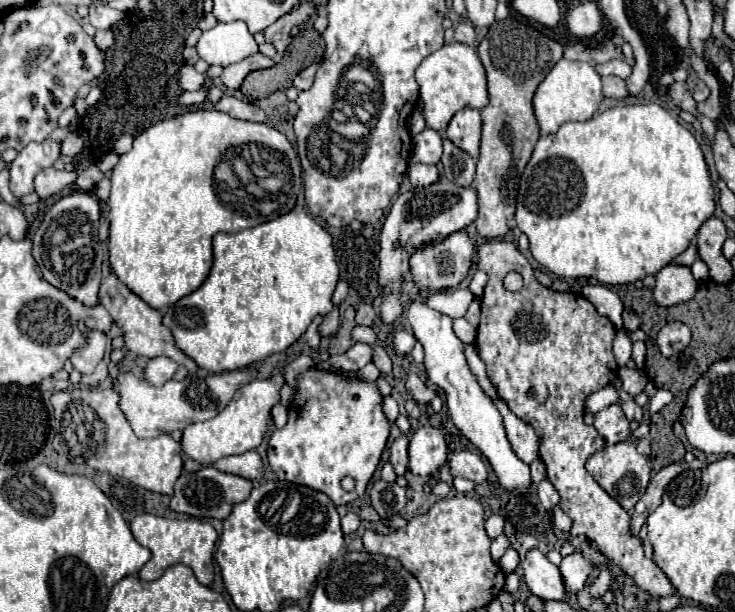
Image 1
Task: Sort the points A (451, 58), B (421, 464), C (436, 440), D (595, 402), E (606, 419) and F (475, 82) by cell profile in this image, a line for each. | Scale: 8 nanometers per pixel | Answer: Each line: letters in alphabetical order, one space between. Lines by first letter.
A F
B C
D
E

